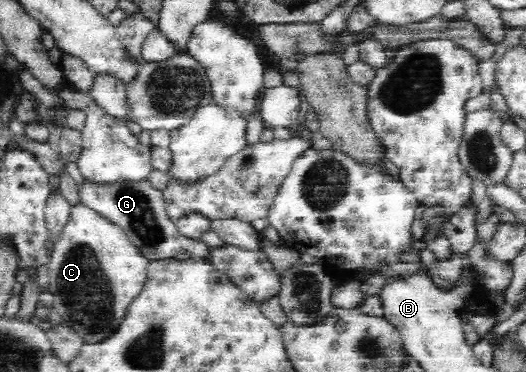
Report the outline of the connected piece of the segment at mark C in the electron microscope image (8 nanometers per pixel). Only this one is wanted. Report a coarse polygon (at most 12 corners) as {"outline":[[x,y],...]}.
{"outline":[[82,203],[47,289],[83,345],[114,337],[150,260]]}

